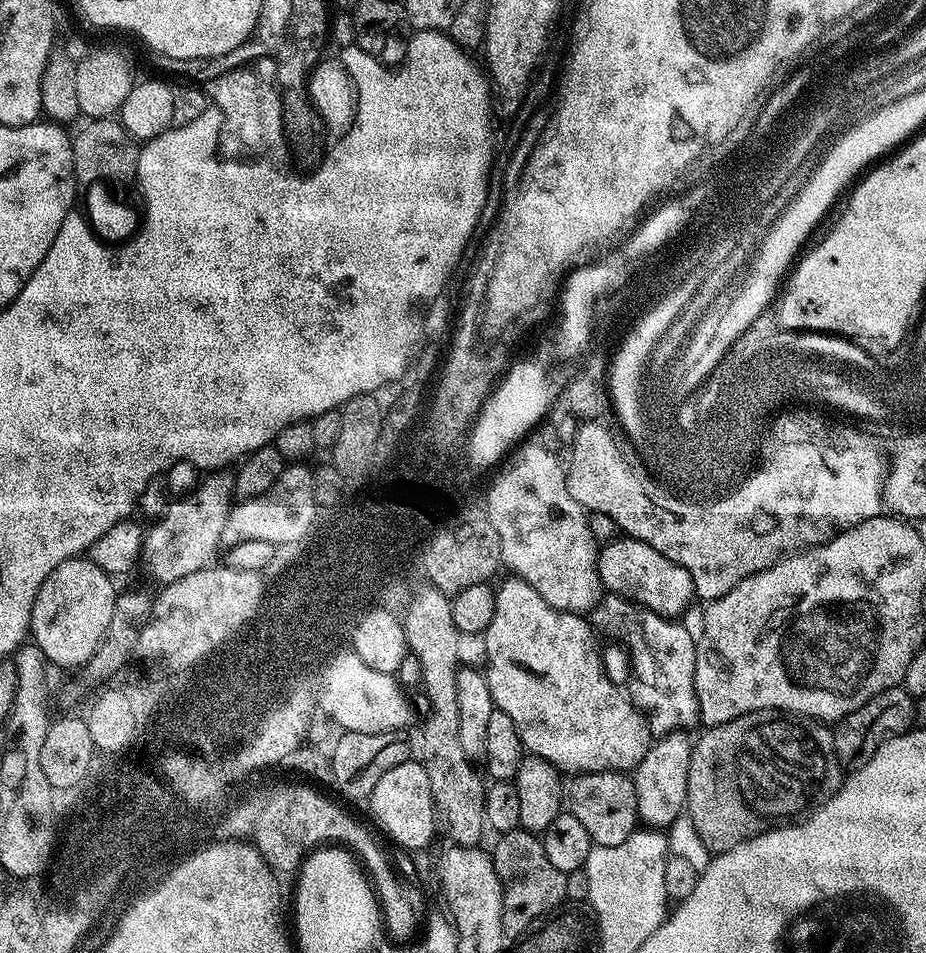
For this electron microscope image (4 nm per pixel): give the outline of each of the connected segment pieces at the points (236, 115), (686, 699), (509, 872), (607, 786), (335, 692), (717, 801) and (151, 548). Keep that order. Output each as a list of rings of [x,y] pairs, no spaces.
[[[259,58],[250,66],[232,68],[214,78],[203,85],[203,90],[221,117],[232,120],[232,124],[240,124],[240,132],[244,132],[244,136],[264,136],[264,132],[272,136],[272,132],[285,132],[284,100],[281,89],[273,82],[276,75],[277,65],[271,59]]]
[[[604,594],[590,613],[590,623],[601,637],[609,636],[612,640],[621,640],[624,643],[624,648],[628,651],[628,660],[632,663],[632,677],[628,680],[626,692],[632,703],[643,712],[644,720],[648,723],[648,729],[651,730],[653,737],[680,734],[688,730],[684,728],[697,727],[700,724],[700,703],[694,682],[698,641],[686,634],[680,622],[654,614],[649,608],[641,608],[625,596]]]
[[[515,828],[495,837],[496,845],[490,848],[494,870],[502,886],[502,930],[505,937],[521,936],[538,918],[552,912],[566,900],[566,873],[546,858],[544,841],[535,832]]]
[[[582,772],[573,775],[566,784],[566,808],[574,818],[578,818],[578,822],[582,822],[595,847],[619,846],[638,828],[640,815],[636,781],[623,772]]]
[[[345,650],[341,656],[331,657],[333,666],[322,676],[322,693],[325,706],[323,714],[337,729],[358,734],[378,734],[403,729],[408,720],[408,700],[396,685],[395,675],[387,676],[378,670],[370,670],[355,652]]]
[[[767,708],[742,714],[713,728],[705,727],[703,731],[692,745],[686,820],[688,816],[697,838],[709,848],[709,853],[728,852],[750,838],[799,821],[805,814],[821,808],[841,786],[842,765],[832,741],[833,729],[827,723]]]
[[[209,471],[188,495],[173,499],[164,517],[143,533],[139,559],[142,564],[144,562],[145,570],[157,580],[157,585],[186,578],[186,574],[194,574],[194,570],[202,570],[213,563],[216,548],[221,545],[222,526],[226,526],[228,509],[234,503],[233,479],[231,471]]]

